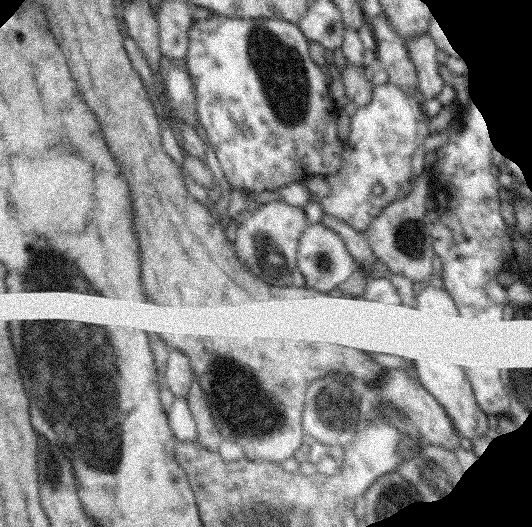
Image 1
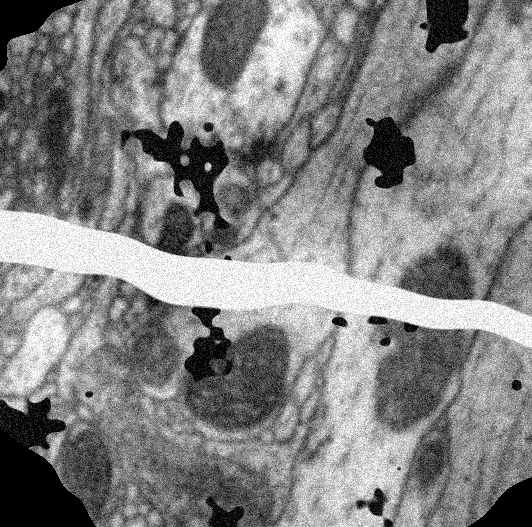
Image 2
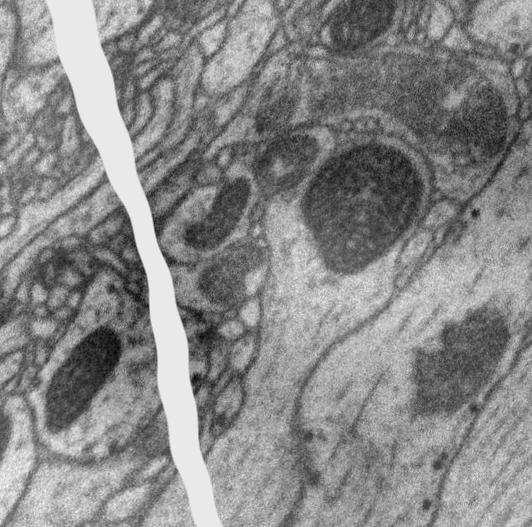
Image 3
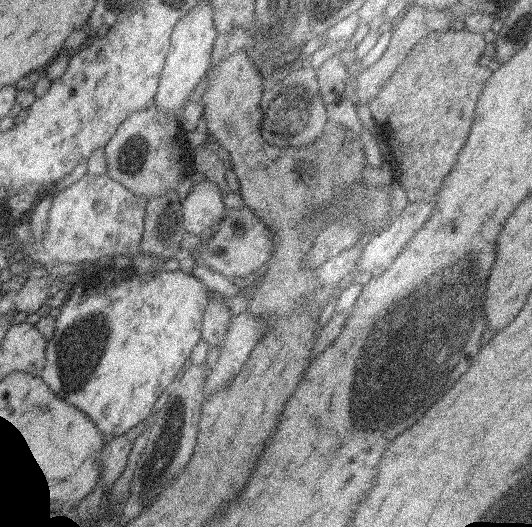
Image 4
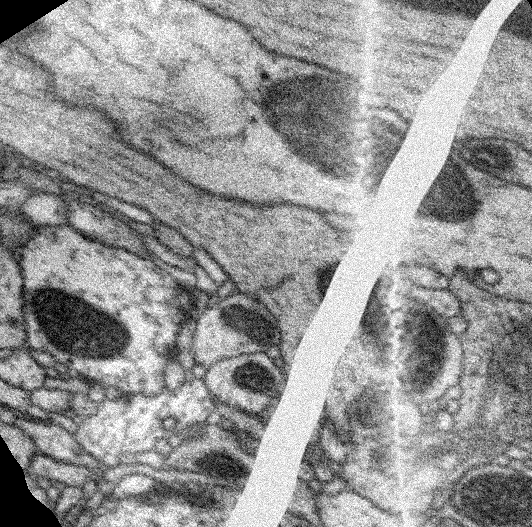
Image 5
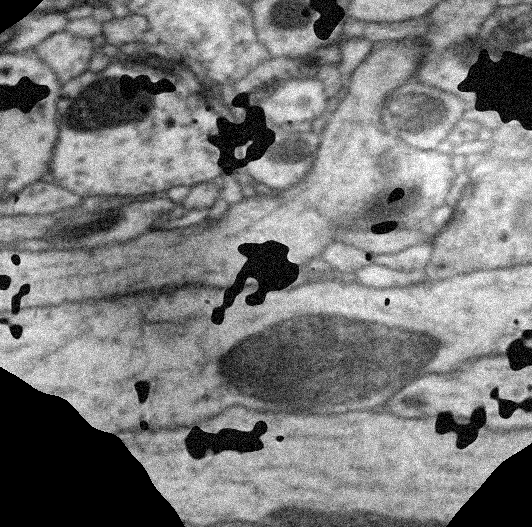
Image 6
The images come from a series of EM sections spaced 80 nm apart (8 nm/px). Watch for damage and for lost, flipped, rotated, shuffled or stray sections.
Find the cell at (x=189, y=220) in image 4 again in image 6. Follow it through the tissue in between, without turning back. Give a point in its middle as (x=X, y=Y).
(x=302, y=101)

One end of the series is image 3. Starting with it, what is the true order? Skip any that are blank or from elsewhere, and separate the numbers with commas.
3, 2, 5, 1, 6, 4

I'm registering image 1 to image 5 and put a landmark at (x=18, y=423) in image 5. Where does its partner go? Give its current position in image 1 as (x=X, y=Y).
(x=382, y=30)

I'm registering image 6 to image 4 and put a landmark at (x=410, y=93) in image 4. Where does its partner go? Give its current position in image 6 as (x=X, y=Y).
(x=510, y=197)

